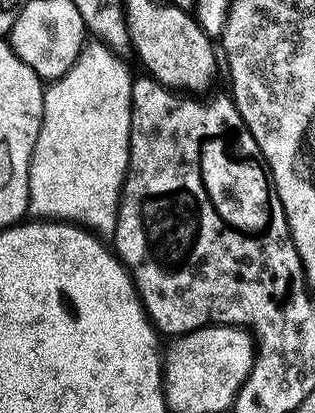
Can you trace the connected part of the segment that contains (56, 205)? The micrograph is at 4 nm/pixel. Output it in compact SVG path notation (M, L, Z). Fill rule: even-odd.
M86 43L75 66L45 88L41 129L29 164L29 212L34 217L80 224L102 238L112 237L117 225L117 207L121 205L121 186L129 170L129 123L133 105L131 75L121 60L124 59L103 43Z

